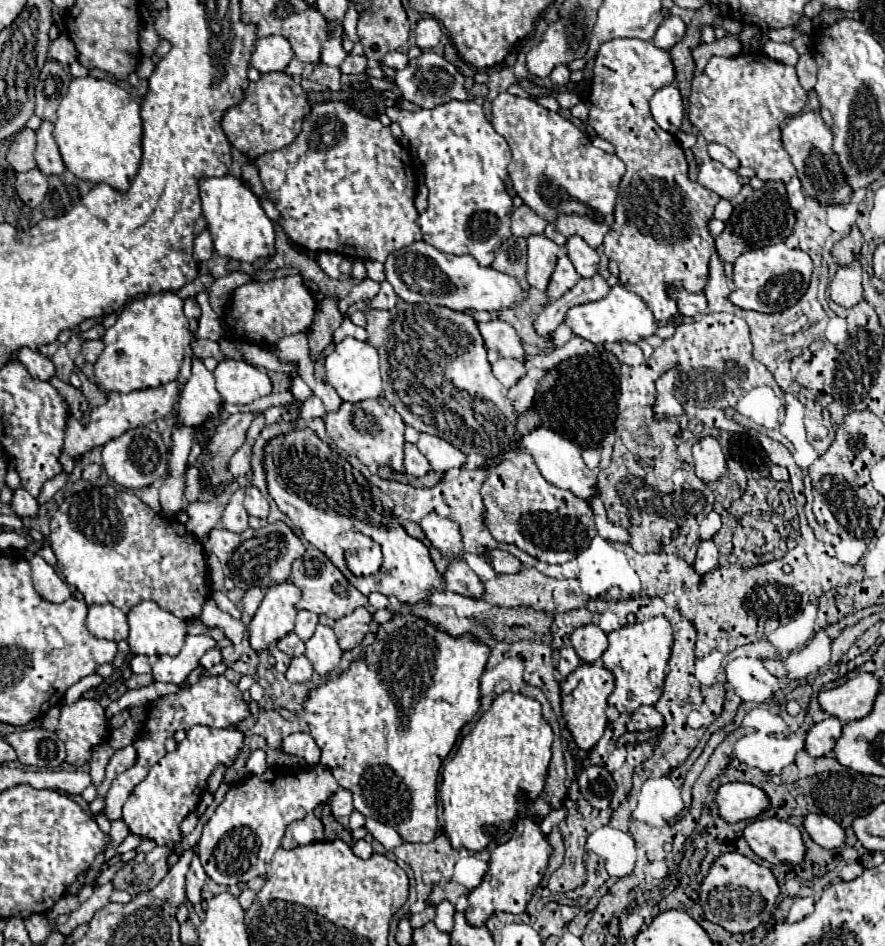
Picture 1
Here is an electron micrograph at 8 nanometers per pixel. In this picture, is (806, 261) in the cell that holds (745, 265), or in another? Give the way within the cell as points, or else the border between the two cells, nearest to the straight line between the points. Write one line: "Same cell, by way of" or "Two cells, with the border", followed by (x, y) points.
Same cell, by way of (757, 261), (771, 261)

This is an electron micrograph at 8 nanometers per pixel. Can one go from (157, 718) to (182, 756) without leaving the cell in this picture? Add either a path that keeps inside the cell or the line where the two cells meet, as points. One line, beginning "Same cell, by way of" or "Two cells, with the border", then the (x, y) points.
Two cells, with the border (123, 809), (126, 800), (130, 797), (131, 791), (146, 778), (150, 768), (167, 753)

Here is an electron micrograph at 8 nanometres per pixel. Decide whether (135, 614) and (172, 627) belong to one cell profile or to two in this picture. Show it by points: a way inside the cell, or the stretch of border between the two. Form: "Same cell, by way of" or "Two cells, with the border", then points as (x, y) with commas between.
Same cell, by way of (152, 627)

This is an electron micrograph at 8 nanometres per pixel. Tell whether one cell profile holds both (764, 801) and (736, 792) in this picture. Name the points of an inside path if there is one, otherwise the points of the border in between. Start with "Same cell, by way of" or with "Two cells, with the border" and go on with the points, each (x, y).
Same cell, by way of (756, 802)

